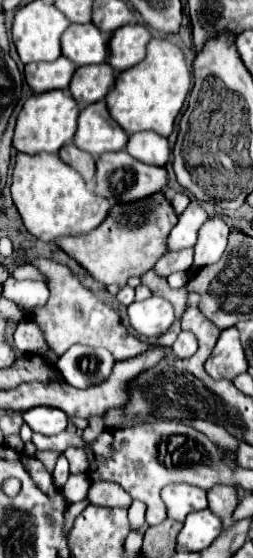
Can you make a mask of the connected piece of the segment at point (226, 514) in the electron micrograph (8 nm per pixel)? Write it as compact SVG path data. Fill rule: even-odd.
M217 484L207 492L209 498L209 510L213 510L217 516L221 516L223 530L235 524L233 512L237 508L237 488L231 484Z

